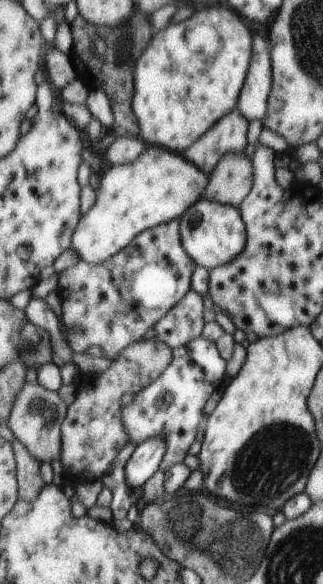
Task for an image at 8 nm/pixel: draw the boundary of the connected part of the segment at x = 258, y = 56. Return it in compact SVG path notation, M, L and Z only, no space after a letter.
M255 35L252 61L248 66L248 73L237 101L239 112L249 122L263 121L265 118L271 83L270 45L264 37Z

